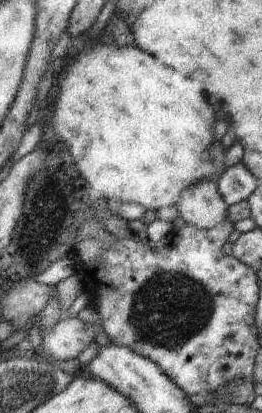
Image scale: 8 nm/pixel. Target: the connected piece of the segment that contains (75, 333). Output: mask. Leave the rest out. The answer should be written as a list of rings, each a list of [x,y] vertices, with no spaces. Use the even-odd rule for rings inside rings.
[[[63,317],[50,331],[41,332],[42,349],[53,361],[75,360],[95,340],[95,324],[86,323],[78,317]]]

